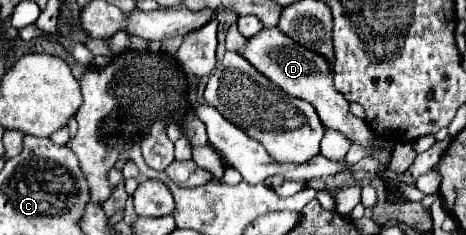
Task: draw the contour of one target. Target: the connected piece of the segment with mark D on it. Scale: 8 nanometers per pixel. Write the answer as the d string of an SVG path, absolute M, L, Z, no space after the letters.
M277 27L275 29L261 29L255 37L249 39L249 45L241 55L259 73L263 73L269 81L279 85L285 93L311 103L315 107L321 123L325 125L325 129L335 129L335 131L343 133L351 143L361 145L363 149L367 149L371 153L369 157L373 161L379 161L379 163L385 163L385 165L389 163L391 149L375 147L377 135L373 135L373 131L367 127L367 123L363 119L351 115L347 99L333 87L333 69L331 69L331 63L327 59L323 59L323 55L309 51L309 49L301 47L299 43L291 41Z

